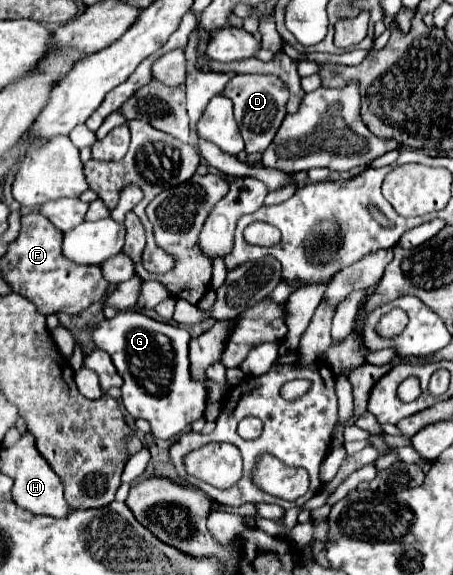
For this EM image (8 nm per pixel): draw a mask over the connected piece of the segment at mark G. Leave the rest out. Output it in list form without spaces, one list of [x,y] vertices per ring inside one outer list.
[[[119,311],[113,319],[101,319],[93,325],[93,345],[111,355],[117,373],[123,377],[123,403],[135,417],[151,423],[157,439],[173,439],[187,431],[193,421],[205,413],[205,387],[189,375],[189,333],[181,327],[159,323],[139,311]]]

